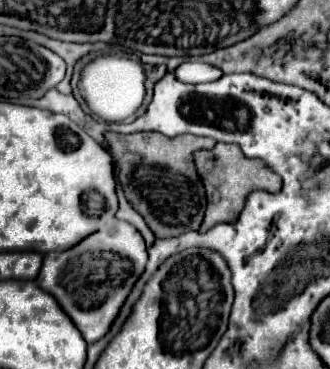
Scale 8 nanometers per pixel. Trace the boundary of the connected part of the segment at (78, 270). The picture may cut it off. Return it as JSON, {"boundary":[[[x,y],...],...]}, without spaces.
{"boundary":[[[113,220],[69,250],[45,254],[37,280],[43,290],[55,296],[73,324],[81,330],[85,342],[91,344],[107,334],[127,294],[145,270],[145,264],[147,246],[137,228],[129,226],[129,222]]]}

